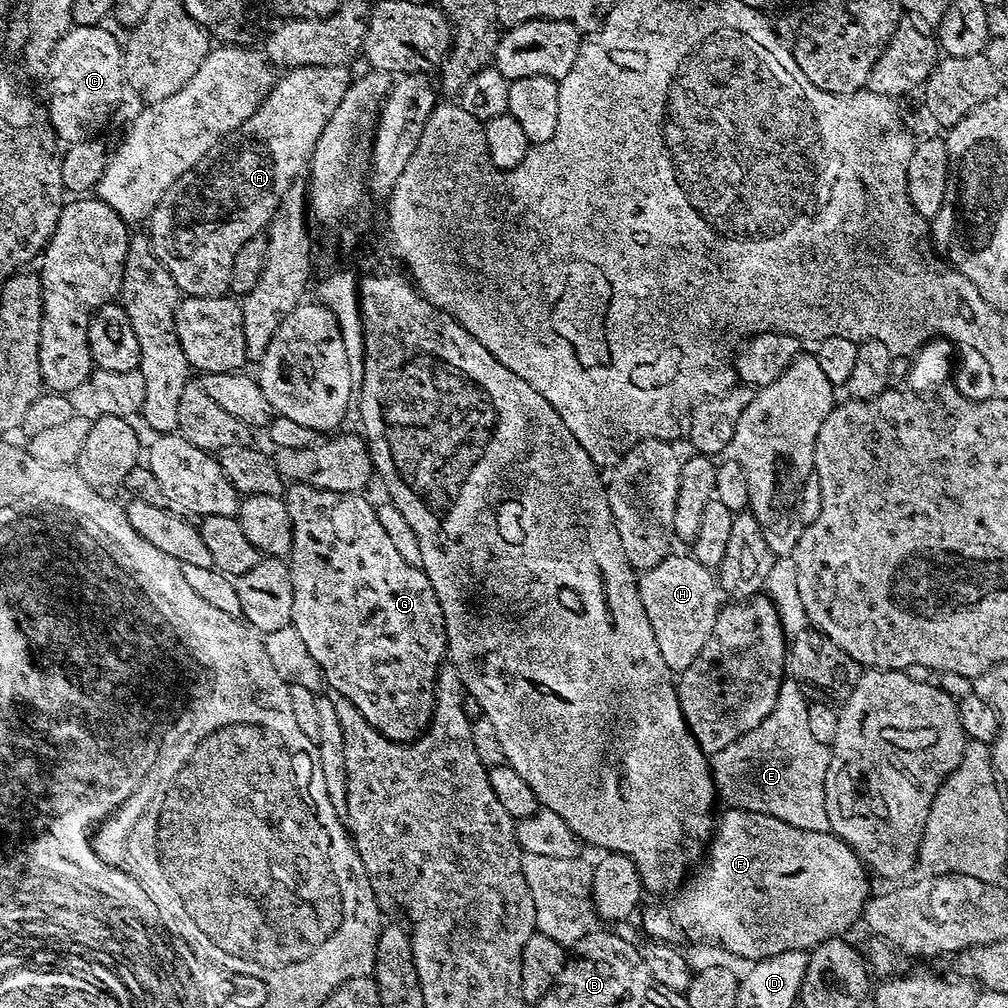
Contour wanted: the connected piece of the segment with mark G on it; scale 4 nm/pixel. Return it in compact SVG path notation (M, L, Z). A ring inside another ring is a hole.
M292 484L286 492L288 517L292 523L292 550L290 553L290 578L294 586L294 610L291 627L298 630L298 638L306 644L310 658L320 667L320 674L325 685L328 684L337 693L337 697L350 701L366 722L374 726L374 730L382 733L387 740L395 742L415 742L420 739L432 720L432 711L436 705L436 679L440 673L440 665L445 663L448 650L448 636L444 633L444 615L440 609L438 598L434 594L434 586L430 586L430 578L423 568L410 566L403 561L402 554L390 543L386 530L382 530L382 522L378 522L376 509L364 501L360 494L341 494L339 492L322 492L311 484Z

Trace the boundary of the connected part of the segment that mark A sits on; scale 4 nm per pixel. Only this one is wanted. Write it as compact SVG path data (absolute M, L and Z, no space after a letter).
M308 66L306 68L287 69L281 75L284 77L281 80L279 77L273 83L272 89L266 94L264 101L256 107L254 114L250 114L250 118L246 118L246 122L242 122L242 126L235 128L229 136L218 141L190 171L182 174L182 178L178 178L178 182L174 182L174 186L170 186L170 190L166 190L166 194L160 199L158 206L152 211L150 217L150 225L152 224L150 247L153 254L158 258L158 262L162 262L162 266L170 274L170 278L174 278L176 287L180 289L184 296L222 296L229 291L232 282L234 258L238 254L238 250L242 250L242 242L250 242L267 229L272 220L274 210L280 205L280 201L284 199L288 189L292 187L294 181L299 177L296 175L300 171L300 175L305 171L311 154L316 148L316 143L320 141L321 134L326 130L328 120L334 118L334 110L338 110L345 103L344 95L347 92L349 95L350 92L348 71L347 67L339 68L338 66Z

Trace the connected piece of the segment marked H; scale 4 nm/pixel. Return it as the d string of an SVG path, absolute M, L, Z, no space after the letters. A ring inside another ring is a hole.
M669 554L662 563L639 577L640 601L650 618L650 630L658 641L662 662L673 674L681 674L699 661L704 647L713 639L716 616L722 607L722 593L717 573L702 566L691 554Z

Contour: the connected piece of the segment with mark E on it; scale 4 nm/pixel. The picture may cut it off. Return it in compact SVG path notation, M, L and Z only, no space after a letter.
M785 679L778 694L776 708L770 716L757 729L750 730L744 737L713 755L710 763L717 789L722 793L723 799L725 796L729 800L729 805L739 806L746 812L757 812L770 818L778 818L778 822L786 822L786 826L798 826L798 830L827 832L827 774L832 753L829 745L817 742L813 737L806 719L809 701L804 700L804 692L805 689L795 680Z

